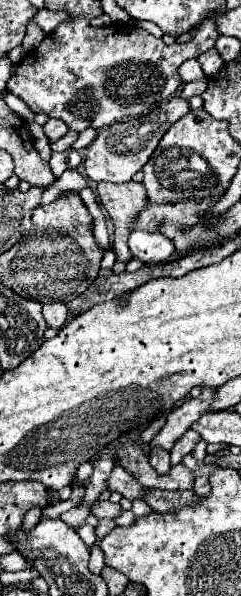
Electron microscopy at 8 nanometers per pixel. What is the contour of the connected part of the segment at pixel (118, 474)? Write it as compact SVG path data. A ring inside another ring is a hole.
M115 466L113 468L113 472L109 474L109 480L107 482L109 482L109 490L111 492L115 490L115 492L123 494L129 500L135 500L135 498L143 500L145 494L149 492L147 486L139 484L139 480L131 472L127 472L125 468L121 468L121 466Z

